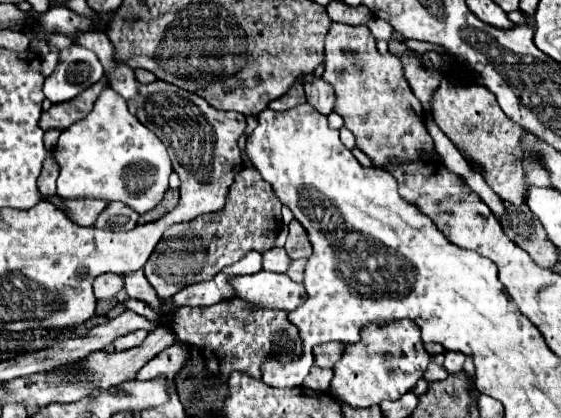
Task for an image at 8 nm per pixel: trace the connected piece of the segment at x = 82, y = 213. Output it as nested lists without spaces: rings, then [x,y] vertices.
[[[61,199],[67,205],[67,217],[77,225],[93,225],[97,215],[105,209],[107,201],[99,199]]]

